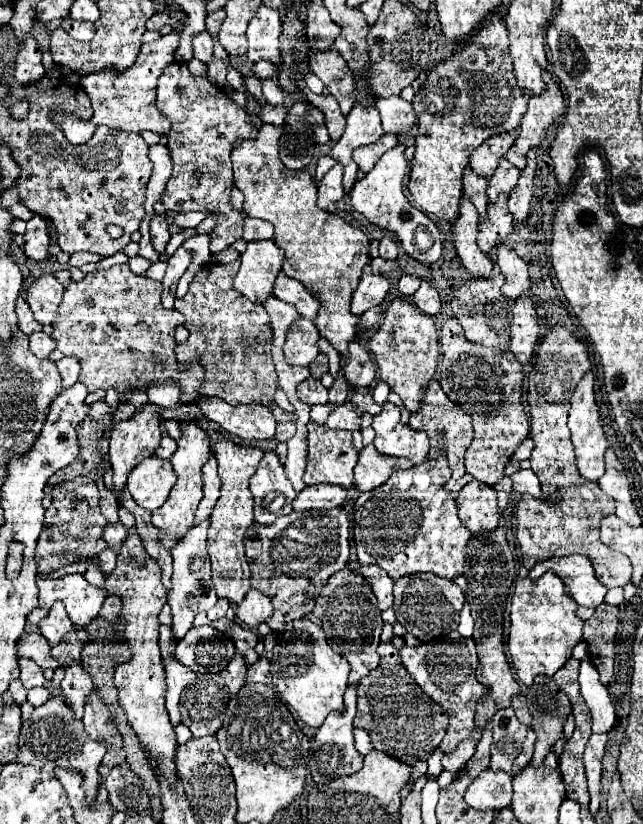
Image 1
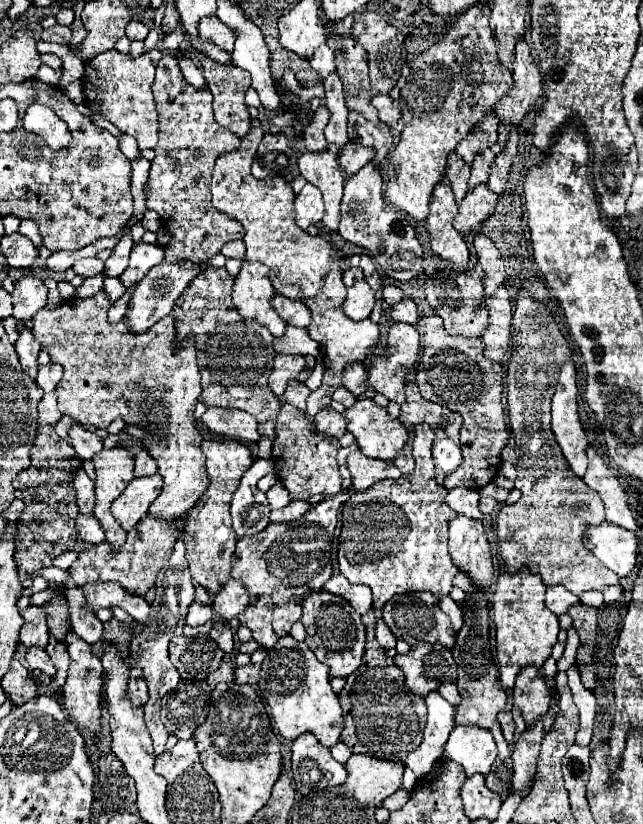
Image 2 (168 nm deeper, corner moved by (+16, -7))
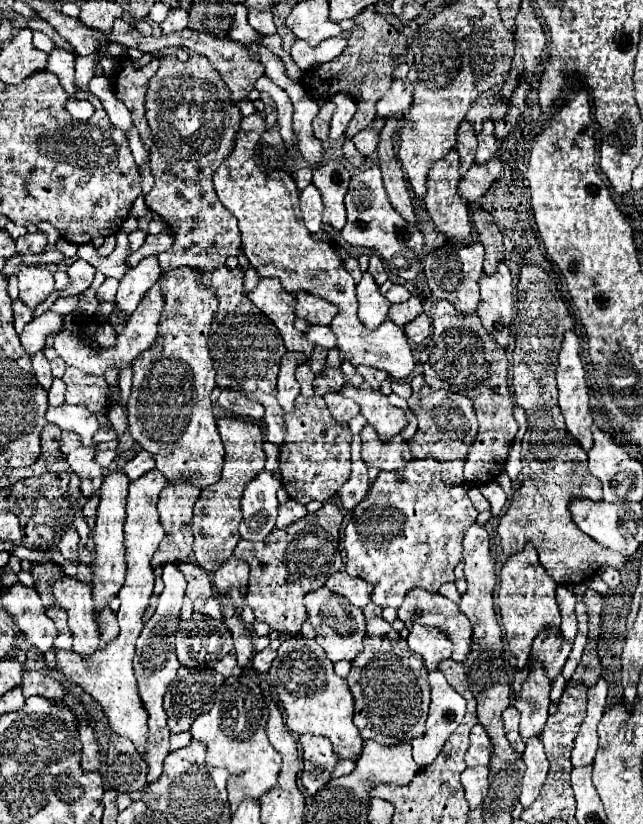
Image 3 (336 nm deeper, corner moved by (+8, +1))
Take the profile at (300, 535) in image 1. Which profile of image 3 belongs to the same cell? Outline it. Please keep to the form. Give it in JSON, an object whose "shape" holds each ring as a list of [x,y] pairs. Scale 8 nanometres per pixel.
{"shape":[[[324,502],[318,512],[310,512],[304,520],[288,528],[274,528],[260,542],[240,540],[234,556],[250,564],[250,584],[246,604],[254,610],[256,620],[266,622],[278,634],[298,634],[302,622],[308,618],[304,610],[304,594],[326,584],[328,576],[342,568],[338,548],[338,532],[344,520],[342,508],[334,502]]]}

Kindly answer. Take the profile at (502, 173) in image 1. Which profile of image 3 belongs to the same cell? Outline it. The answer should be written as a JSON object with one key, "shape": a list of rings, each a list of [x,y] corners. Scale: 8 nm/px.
{"shape":[[[488,120],[488,124],[482,126],[482,132],[478,138],[478,152],[476,152],[476,164],[486,164],[498,150],[498,142],[494,138],[494,122]]]}

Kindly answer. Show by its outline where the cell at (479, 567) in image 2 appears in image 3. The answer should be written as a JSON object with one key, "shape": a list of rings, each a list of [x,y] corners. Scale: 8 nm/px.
{"shape":[[[472,524],[464,532],[464,564],[466,564],[464,574],[466,574],[468,590],[462,596],[460,610],[472,622],[472,628],[474,628],[472,638],[482,650],[502,652],[502,628],[500,628],[500,624],[496,620],[496,612],[494,612],[494,604],[492,604],[494,586],[498,582],[498,568],[496,568],[496,560],[494,560],[494,556],[490,552],[490,536],[488,536],[486,528],[480,526],[480,524]]]}

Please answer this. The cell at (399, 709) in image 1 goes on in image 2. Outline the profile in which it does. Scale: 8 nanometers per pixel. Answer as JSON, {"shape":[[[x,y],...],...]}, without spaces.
{"shape":[[[368,610],[362,616],[362,622],[366,626],[364,660],[360,668],[356,668],[356,672],[346,678],[346,686],[338,694],[342,710],[346,714],[340,740],[354,754],[372,754],[386,760],[404,760],[404,756],[408,756],[412,748],[420,746],[420,736],[424,732],[426,720],[426,704],[420,696],[410,692],[404,672],[394,664],[392,658],[386,656],[386,650],[378,644],[374,636],[374,610]]]}

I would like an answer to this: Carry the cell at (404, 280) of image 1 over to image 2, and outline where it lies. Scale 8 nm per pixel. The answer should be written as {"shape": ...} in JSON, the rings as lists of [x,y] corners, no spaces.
{"shape":[[[384,286],[384,302],[388,304],[388,306],[394,306],[394,304],[398,304],[400,300],[402,300],[402,290],[400,288],[396,288],[396,286]]]}

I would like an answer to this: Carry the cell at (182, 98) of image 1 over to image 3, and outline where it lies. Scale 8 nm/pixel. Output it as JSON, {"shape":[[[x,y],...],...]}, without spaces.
{"shape":[[[196,54],[188,62],[180,62],[176,56],[162,56],[160,70],[148,82],[146,94],[146,116],[152,128],[152,146],[150,146],[150,170],[154,176],[154,188],[146,194],[146,204],[152,212],[160,214],[168,228],[172,230],[174,244],[158,260],[162,270],[174,270],[180,266],[192,266],[198,270],[216,270],[224,266],[226,256],[236,256],[240,248],[240,230],[236,218],[220,204],[212,174],[216,168],[230,156],[242,114],[238,106],[230,102],[230,90],[226,88],[220,74],[210,66],[210,62]]]}

